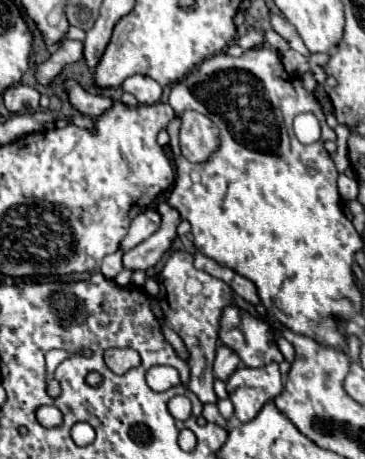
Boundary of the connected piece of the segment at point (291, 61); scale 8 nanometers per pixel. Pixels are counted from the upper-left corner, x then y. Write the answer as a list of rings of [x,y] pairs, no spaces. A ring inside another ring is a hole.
[[[287,49],[285,53],[281,53],[281,61],[283,61],[283,67],[285,67],[285,71],[287,73],[299,73],[299,75],[303,75],[305,71],[309,71],[311,67],[315,67],[315,65],[323,65],[325,61],[327,61],[327,55],[301,55],[301,53],[297,53],[295,49]]]

